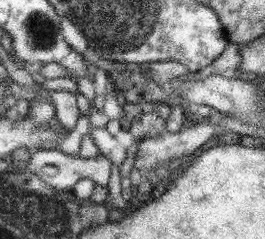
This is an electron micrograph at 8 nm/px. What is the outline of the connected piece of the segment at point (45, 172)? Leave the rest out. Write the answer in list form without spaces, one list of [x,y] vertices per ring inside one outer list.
[[[59,148],[36,149],[31,152],[25,170],[57,188],[59,192],[70,190],[80,178],[89,178],[95,184],[106,186],[114,171],[111,160],[100,153],[95,158],[79,158],[65,154]]]

